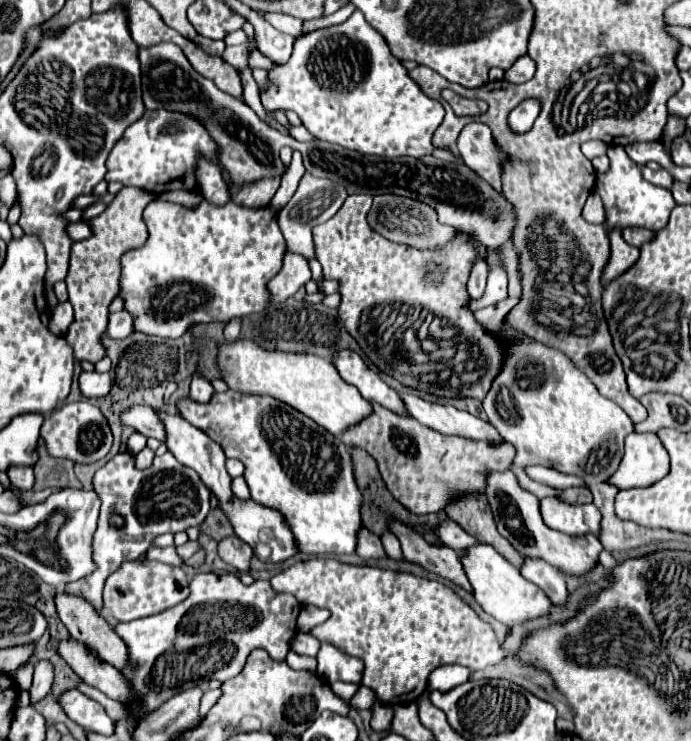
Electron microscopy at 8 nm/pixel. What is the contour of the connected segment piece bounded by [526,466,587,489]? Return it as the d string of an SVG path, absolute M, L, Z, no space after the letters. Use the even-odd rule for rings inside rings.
M536 466L528 468L526 472L530 478L556 489L566 489L573 486L587 487L580 477L566 475L552 468Z

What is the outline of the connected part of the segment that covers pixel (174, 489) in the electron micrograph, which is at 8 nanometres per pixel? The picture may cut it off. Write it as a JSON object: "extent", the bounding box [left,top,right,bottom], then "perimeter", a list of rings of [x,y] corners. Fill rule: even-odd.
{"extent":[64,451,210,613],"perimeter":[[[120,451],[102,469],[96,471],[94,491],[102,499],[100,521],[92,541],[92,561],[96,561],[96,569],[88,577],[68,583],[64,593],[84,597],[100,613],[106,577],[116,571],[122,561],[134,561],[142,557],[156,535],[200,527],[210,511],[210,489],[200,481],[196,471],[180,465],[168,451],[162,457],[154,457],[152,467],[144,471],[134,467],[134,457],[128,451]],[[110,513],[124,517],[124,525],[120,529],[108,525]]]}

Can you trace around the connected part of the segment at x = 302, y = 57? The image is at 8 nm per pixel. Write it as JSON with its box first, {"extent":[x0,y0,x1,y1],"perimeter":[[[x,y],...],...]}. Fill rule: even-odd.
{"extent":[262,11,444,157],"perimeter":[[[354,11],[344,23],[316,29],[294,39],[294,53],[290,61],[274,71],[268,71],[272,87],[262,95],[262,105],[268,111],[292,109],[304,123],[304,127],[322,141],[336,143],[344,149],[352,149],[364,155],[380,157],[422,157],[434,153],[434,131],[444,119],[444,107],[426,97],[424,91],[408,77],[408,69],[392,57],[384,37],[376,33],[360,11]]]}

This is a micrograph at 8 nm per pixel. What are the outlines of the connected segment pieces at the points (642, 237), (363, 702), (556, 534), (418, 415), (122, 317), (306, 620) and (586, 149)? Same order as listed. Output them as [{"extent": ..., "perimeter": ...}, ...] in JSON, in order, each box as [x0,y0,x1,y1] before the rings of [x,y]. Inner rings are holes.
[{"extent":[622,227,652,247],"perimeter":[[[628,227],[622,231],[622,237],[628,245],[634,245],[634,247],[640,247],[644,241],[650,241],[652,239],[652,231],[650,229],[644,229],[644,227]]]},{"extent":[350,687,376,709],"perimeter":[[[358,687],[358,691],[350,699],[350,707],[354,707],[354,709],[372,709],[374,701],[376,701],[376,695],[368,687]]]},{"extent":[486,471,602,577],"perimeter":[[[512,471],[504,473],[490,473],[488,475],[488,487],[486,497],[490,501],[490,507],[494,511],[494,521],[498,527],[498,533],[510,541],[510,545],[520,551],[524,557],[540,557],[542,561],[548,561],[552,567],[560,569],[564,575],[582,577],[590,573],[598,565],[598,555],[602,551],[602,545],[596,537],[570,537],[560,531],[552,531],[544,525],[538,509],[538,497],[524,491]]]},{"extent":[402,393,502,445],"perimeter":[[[404,393],[402,401],[416,421],[422,425],[436,429],[446,435],[456,435],[456,437],[470,437],[472,441],[484,441],[488,445],[492,443],[502,443],[502,437],[498,431],[484,419],[470,415],[468,411],[460,411],[452,405],[436,405],[428,403],[416,395]]]},{"extent":[106,309,132,339],"perimeter":[[[122,309],[120,313],[112,313],[106,335],[114,339],[124,339],[130,333],[132,333],[132,313],[128,313],[126,309]]]},{"extent":[298,605,330,633],"perimeter":[[[304,605],[302,611],[300,611],[300,617],[298,617],[298,631],[306,633],[312,627],[324,623],[328,617],[330,617],[328,609],[320,609],[316,605]]]},{"extent":[581,141,608,159],"perimeter":[[[587,141],[581,144],[582,153],[592,159],[594,156],[606,154],[608,145],[602,141]]]}]

